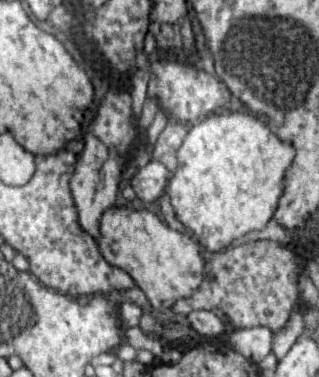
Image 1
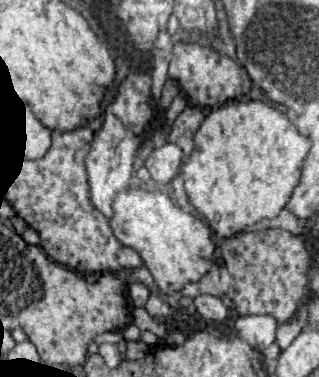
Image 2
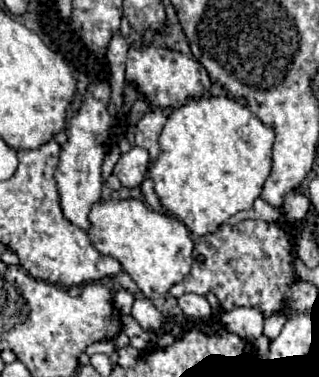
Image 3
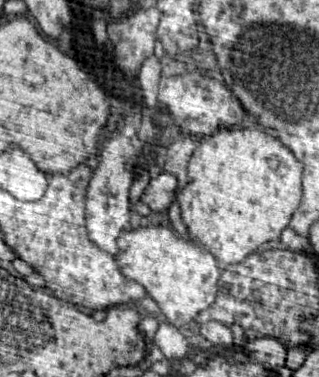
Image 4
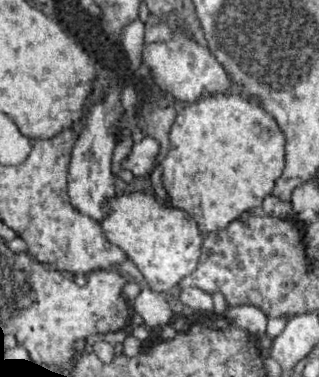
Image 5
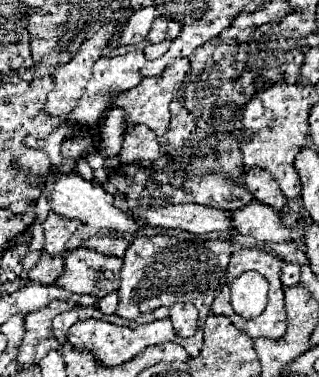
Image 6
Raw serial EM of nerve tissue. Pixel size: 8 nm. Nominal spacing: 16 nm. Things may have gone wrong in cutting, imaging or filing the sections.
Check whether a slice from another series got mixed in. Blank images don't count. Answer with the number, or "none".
6

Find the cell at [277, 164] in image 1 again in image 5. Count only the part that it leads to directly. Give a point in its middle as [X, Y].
[226, 154]

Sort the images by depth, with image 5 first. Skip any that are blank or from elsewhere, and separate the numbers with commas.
5, 4, 3, 2, 1

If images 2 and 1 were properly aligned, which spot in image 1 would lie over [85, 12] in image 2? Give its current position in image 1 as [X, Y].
[61, 36]

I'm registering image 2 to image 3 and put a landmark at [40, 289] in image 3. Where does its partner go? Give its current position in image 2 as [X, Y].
[57, 272]

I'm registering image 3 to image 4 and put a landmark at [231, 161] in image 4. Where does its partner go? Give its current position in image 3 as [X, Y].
[201, 133]

